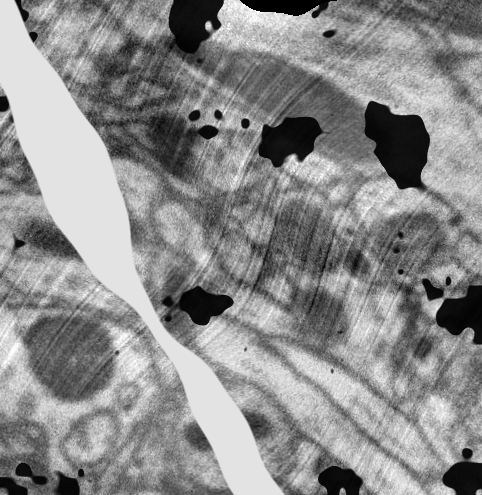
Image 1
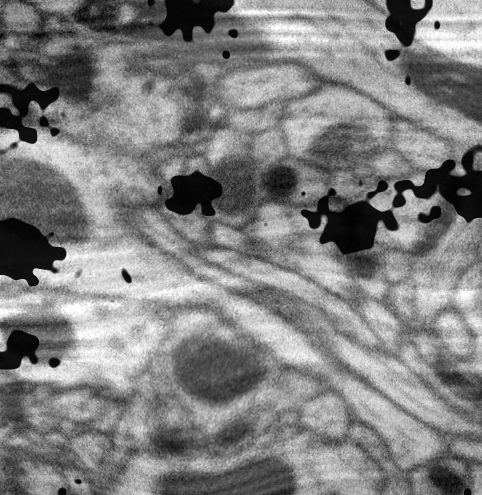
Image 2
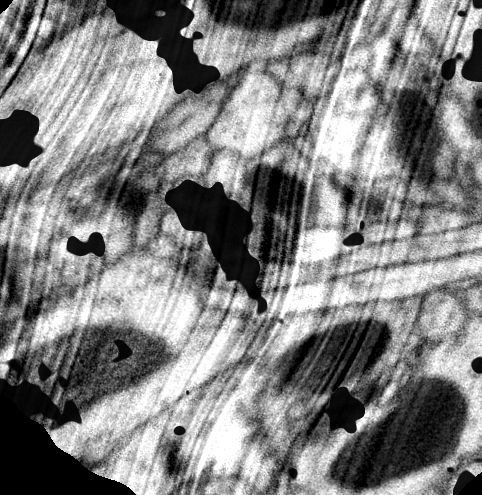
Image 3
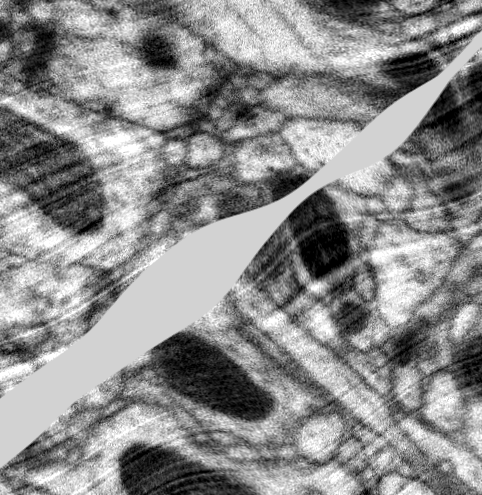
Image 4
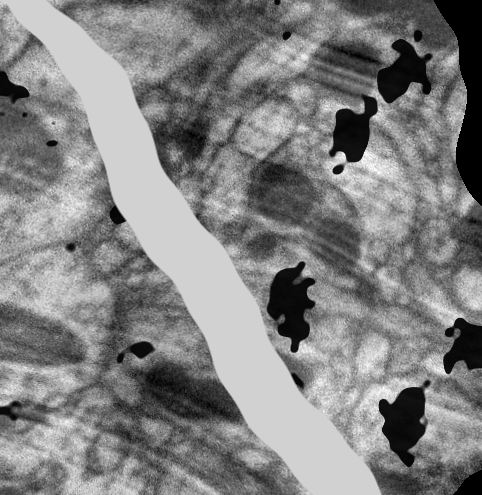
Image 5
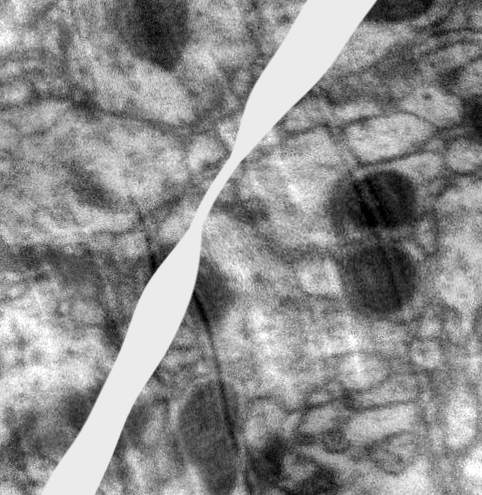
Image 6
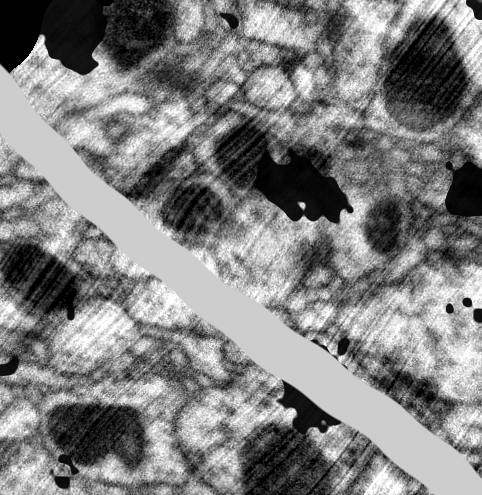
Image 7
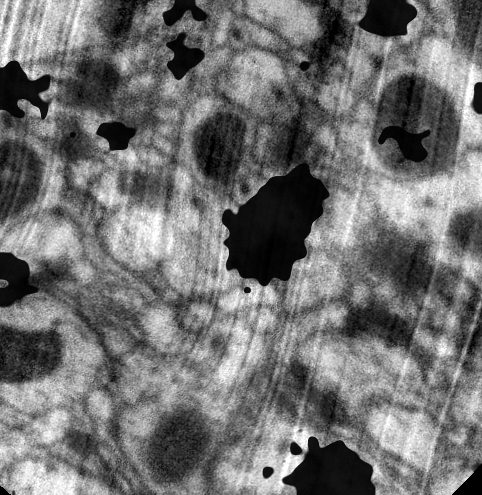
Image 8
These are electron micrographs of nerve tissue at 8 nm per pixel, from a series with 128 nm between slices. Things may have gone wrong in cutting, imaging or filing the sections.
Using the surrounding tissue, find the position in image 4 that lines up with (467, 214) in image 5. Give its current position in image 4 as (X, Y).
(465, 341)

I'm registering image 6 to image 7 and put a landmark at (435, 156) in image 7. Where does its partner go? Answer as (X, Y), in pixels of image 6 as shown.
(182, 351)

